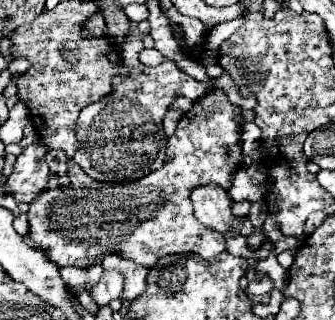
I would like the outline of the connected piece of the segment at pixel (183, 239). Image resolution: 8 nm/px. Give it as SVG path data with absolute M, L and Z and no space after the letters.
M223 88L209 90L203 98L193 100L189 112L185 112L177 124L175 134L167 142L167 160L163 168L147 174L145 178L131 180L131 182L95 182L89 178L71 158L63 154L63 150L49 150L45 160L49 164L49 188L29 204L29 238L35 240L41 250L55 262L59 268L63 266L77 266L77 268L91 268L101 264L107 254L119 254L121 258L135 260L143 266L155 266L155 262L165 254L179 254L179 252L193 252L203 256L205 260L215 258L225 250L225 238L217 236L213 230L201 226L201 222L193 214L190 191L196 186L205 186L215 182L225 190L231 188L231 180L235 172L243 164L243 150L241 150L241 108L231 104Z

